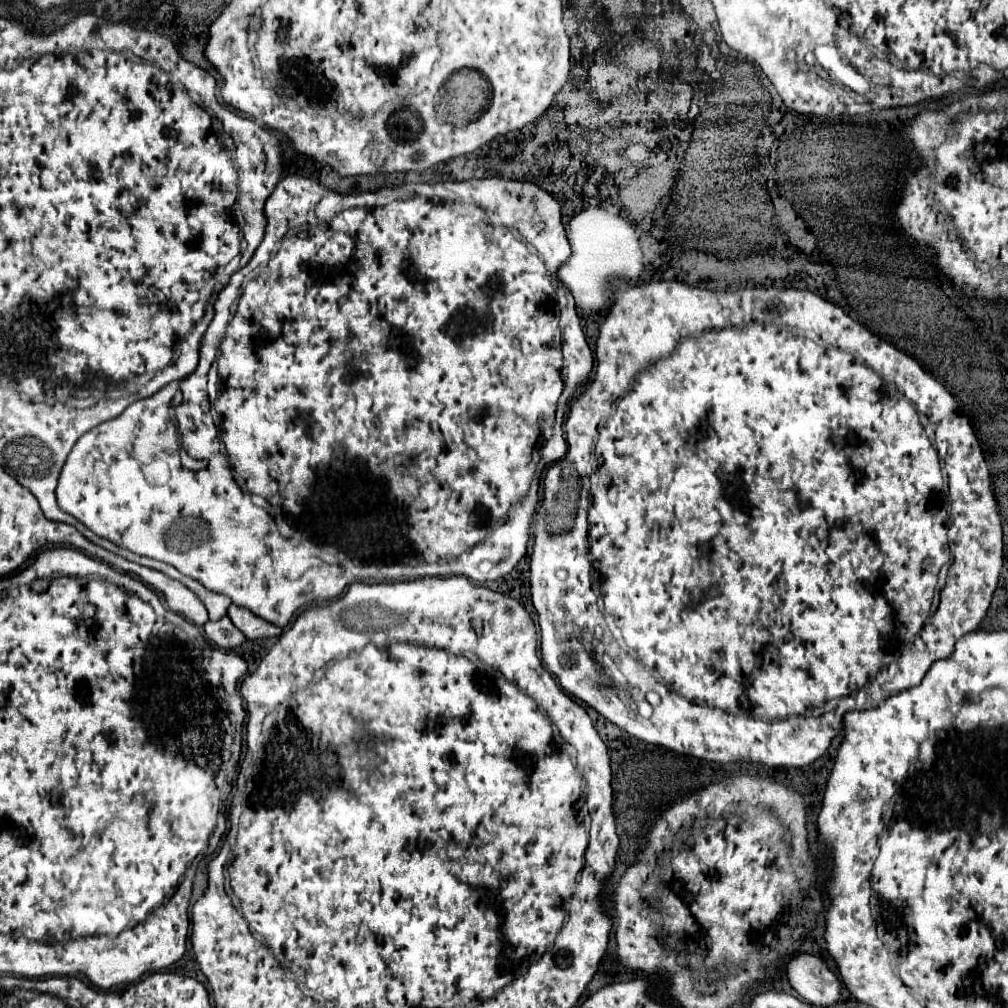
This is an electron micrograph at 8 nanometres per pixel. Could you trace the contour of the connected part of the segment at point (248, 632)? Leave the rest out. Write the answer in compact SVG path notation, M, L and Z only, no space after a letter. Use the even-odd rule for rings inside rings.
M232 604L228 608L228 616L230 620L234 622L234 626L238 630L244 632L246 638L250 640L258 640L258 638L270 638L270 636L280 636L282 634L282 628L276 628L272 626L270 622L266 622L264 618L248 612L246 608L240 608L236 604Z

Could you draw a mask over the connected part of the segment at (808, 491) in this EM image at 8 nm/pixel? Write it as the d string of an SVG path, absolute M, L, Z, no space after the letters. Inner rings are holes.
M620 278L610 282L610 290L614 302L608 308L596 340L596 374L588 380L588 384L584 384L582 394L570 402L566 418L568 450L564 458L550 464L544 476L544 496L534 516L536 532L534 552L530 556L530 594L538 612L542 660L568 694L580 698L638 740L710 762L726 764L742 758L774 766L775 769L790 766L802 768L820 758L830 748L832 740L842 734L842 720L846 712L876 708L892 694L916 686L932 662L946 658L954 650L954 638L958 640L976 630L986 616L1002 570L1002 522L992 494L990 470L986 466L984 452L968 416L958 412L956 398L938 380L922 370L914 358L900 352L889 342L880 340L844 314L842 308L810 290L744 288L726 292L688 286L676 280L630 284ZM949 561L952 561L952 566L946 586L939 595L938 610L930 616L930 604L937 593L938 572Z

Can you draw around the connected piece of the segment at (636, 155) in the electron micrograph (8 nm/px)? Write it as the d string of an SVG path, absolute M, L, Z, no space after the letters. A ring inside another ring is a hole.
M634 144L634 146L626 148L624 156L626 156L628 160L632 160L632 162L646 162L646 158L648 158L646 148L644 148L644 146L638 146L638 144Z

